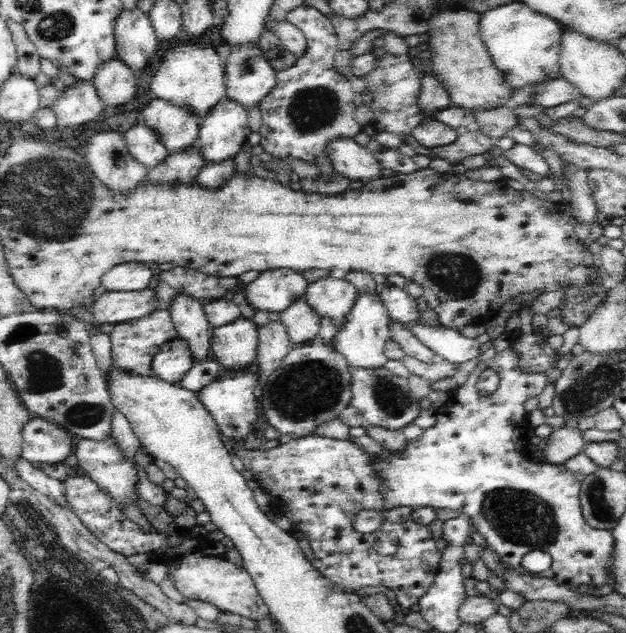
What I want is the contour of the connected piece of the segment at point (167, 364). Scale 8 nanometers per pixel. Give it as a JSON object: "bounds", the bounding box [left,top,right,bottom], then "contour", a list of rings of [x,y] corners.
{"bounds":[152,337,194,383],"contour":[[[176,337],[164,343],[152,360],[152,374],[169,383],[175,383],[194,366],[192,351],[188,345]]]}

